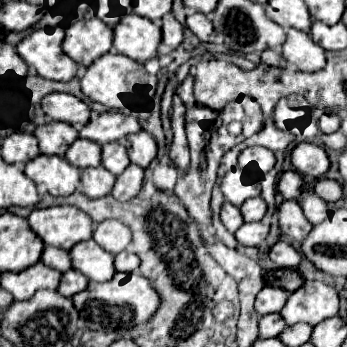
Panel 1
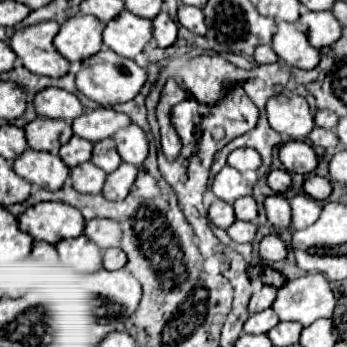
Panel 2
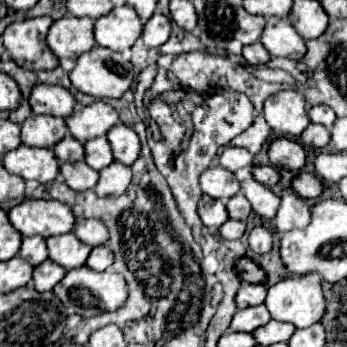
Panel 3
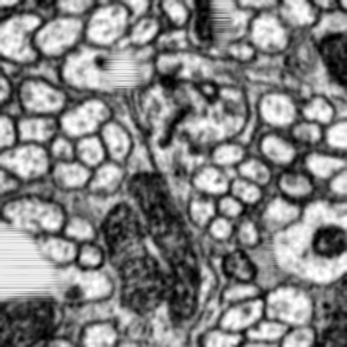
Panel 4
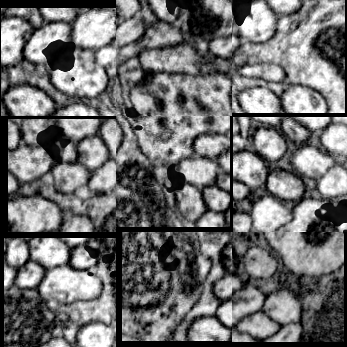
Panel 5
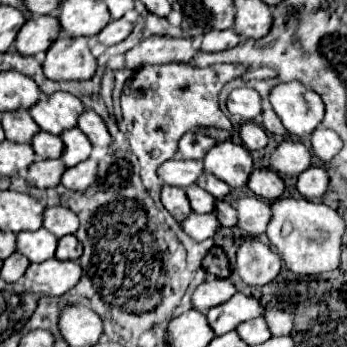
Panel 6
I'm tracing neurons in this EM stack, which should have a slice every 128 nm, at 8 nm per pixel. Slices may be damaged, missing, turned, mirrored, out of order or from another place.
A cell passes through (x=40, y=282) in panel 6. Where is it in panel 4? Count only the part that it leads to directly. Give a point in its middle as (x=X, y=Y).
(x=72, y=285)

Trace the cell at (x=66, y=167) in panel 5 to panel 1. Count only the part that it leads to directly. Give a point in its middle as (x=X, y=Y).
(x=97, y=183)

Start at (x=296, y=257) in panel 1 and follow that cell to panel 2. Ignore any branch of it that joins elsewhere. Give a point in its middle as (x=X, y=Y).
(x=272, y=248)

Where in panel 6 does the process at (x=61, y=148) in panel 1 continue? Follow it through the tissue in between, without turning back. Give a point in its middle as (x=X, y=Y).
(x=17, y=125)

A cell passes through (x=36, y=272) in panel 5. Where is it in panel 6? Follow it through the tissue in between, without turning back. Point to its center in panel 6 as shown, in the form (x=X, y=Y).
(x=14, y=267)

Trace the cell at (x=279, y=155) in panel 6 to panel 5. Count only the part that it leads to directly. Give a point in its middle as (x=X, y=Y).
(x=307, y=162)

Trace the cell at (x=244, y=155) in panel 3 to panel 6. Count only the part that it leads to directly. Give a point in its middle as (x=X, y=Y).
(x=192, y=146)

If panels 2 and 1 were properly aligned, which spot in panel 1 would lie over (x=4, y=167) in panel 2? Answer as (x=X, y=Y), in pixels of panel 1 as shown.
(x=4, y=167)

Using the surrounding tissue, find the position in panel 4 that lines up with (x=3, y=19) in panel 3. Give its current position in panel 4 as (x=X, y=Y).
(x=3, y=19)

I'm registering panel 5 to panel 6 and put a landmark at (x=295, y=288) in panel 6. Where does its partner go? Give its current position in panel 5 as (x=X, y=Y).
(x=291, y=282)

